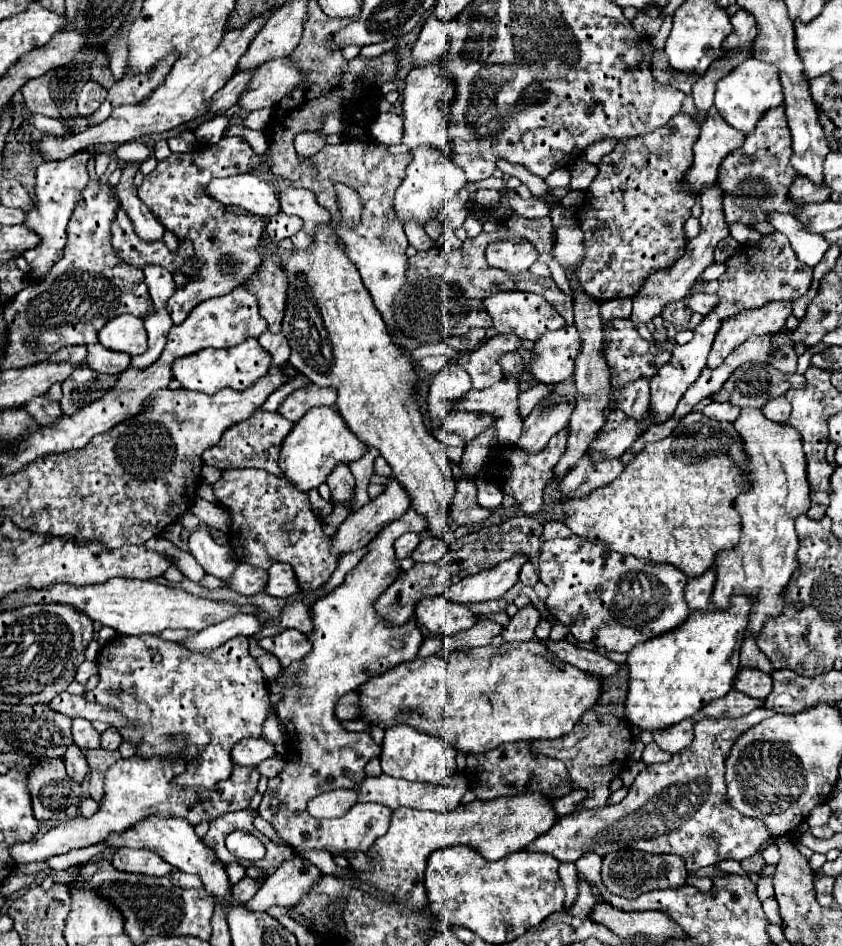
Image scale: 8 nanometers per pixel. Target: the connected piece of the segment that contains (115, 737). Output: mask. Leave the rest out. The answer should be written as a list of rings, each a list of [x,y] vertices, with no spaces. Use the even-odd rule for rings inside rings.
[[[108,728],[102,734],[102,748],[106,748],[106,750],[118,750],[120,744],[122,744],[122,736],[118,734],[116,728]]]

